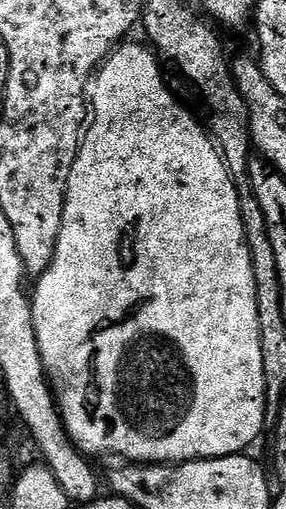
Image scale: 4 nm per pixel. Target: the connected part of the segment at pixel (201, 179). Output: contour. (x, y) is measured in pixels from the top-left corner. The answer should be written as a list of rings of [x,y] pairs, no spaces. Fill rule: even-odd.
[[[130,42],[116,46],[107,57],[107,61],[95,71],[92,77],[89,87],[89,125],[82,135],[79,155],[73,164],[73,172],[69,172],[65,212],[61,220],[61,232],[57,240],[57,248],[50,268],[38,279],[39,287],[36,290],[34,287],[33,290],[31,307],[35,321],[37,348],[43,361],[43,373],[46,374],[47,380],[51,384],[51,392],[55,395],[55,404],[58,407],[60,418],[63,419],[63,427],[67,430],[67,436],[71,439],[71,445],[84,456],[116,454],[117,457],[123,458],[119,460],[127,464],[178,464],[180,462],[193,462],[197,458],[224,458],[230,454],[241,454],[250,451],[250,446],[258,440],[259,433],[263,430],[263,422],[265,423],[267,418],[267,381],[261,360],[261,328],[257,324],[257,284],[253,284],[253,264],[249,256],[249,248],[245,244],[245,228],[241,224],[241,208],[237,200],[237,188],[233,184],[227,165],[223,163],[223,155],[220,154],[208,127],[204,123],[202,126],[171,95],[171,90],[167,87],[166,80],[163,79],[163,70],[159,67],[160,59],[157,57],[156,51],[150,45],[138,46],[137,43]]]

